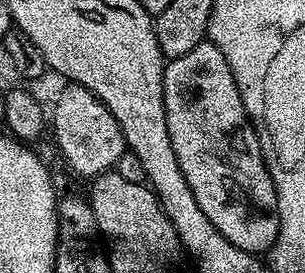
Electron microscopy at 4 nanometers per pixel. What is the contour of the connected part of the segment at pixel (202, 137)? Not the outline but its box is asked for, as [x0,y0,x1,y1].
[163,42,279,254]

